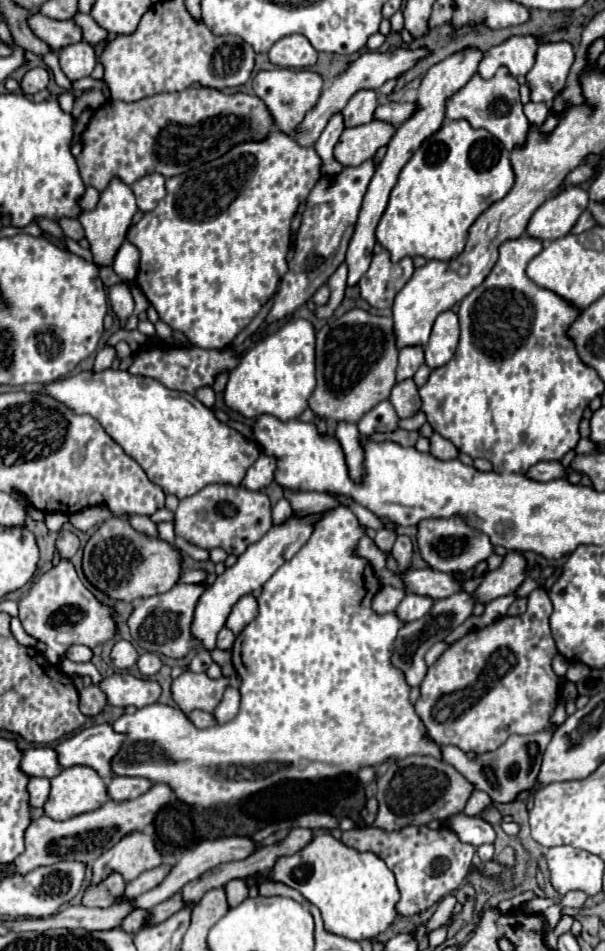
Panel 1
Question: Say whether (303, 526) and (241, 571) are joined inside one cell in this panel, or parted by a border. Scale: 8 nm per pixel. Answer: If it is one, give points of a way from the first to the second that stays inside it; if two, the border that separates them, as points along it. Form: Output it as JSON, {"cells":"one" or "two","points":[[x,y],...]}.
{"cells":"one","points":[[273,553]]}

